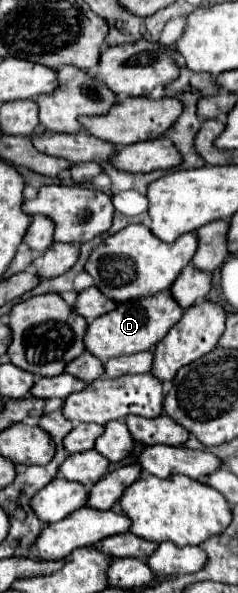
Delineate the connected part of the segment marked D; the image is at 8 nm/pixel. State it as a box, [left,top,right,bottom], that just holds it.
[83,291,183,363]

